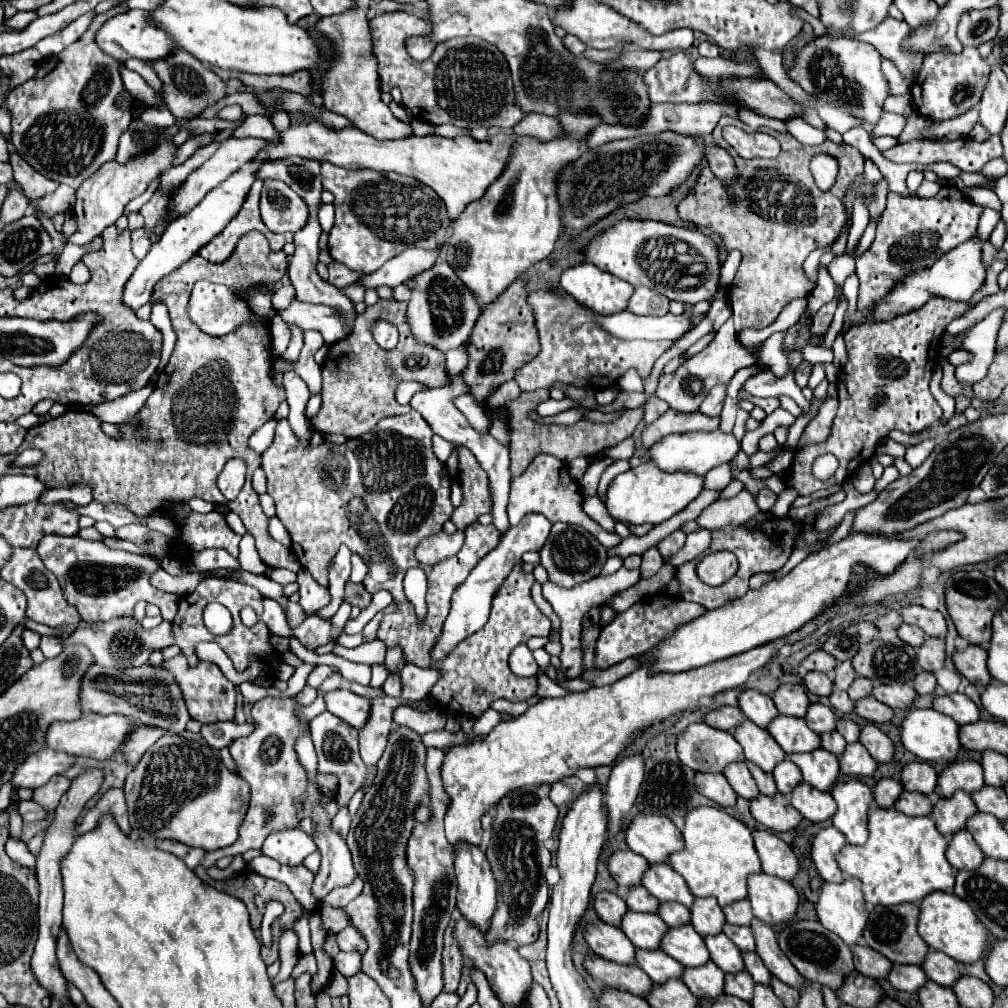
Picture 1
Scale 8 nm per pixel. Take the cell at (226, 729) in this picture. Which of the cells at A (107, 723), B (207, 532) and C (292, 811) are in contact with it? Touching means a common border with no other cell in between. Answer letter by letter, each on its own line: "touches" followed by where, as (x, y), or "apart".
A: apart
B: apart
C: touches (242, 736)

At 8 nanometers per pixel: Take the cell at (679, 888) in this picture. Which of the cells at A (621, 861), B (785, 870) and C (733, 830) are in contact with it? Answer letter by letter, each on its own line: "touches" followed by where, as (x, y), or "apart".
A: touches (644, 874)
B: apart
C: touches (683, 878)

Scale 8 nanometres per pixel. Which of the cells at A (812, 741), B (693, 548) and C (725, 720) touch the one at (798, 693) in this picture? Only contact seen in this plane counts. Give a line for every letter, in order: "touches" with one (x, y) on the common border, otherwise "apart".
A: touches (791, 716)
B: apart
C: apart

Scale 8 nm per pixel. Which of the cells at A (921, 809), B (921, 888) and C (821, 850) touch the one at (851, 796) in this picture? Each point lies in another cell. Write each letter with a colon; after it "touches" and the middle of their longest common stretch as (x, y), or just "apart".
A: apart
B: touches (867, 830)
C: touches (841, 832)

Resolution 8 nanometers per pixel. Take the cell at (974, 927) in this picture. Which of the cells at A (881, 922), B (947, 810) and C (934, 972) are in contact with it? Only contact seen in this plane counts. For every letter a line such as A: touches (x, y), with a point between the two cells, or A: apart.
A: touches (917, 929)
B: apart
C: touches (945, 954)

